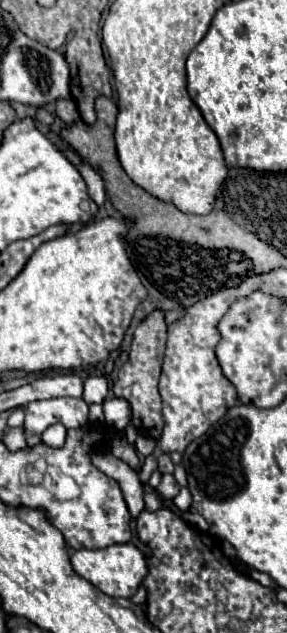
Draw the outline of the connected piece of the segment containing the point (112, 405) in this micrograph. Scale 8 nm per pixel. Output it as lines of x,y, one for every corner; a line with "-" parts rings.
125,398
105,400
103,410
105,410
107,424
111,424
115,428
125,428
131,422
131,410
129,410
129,402
125,402

